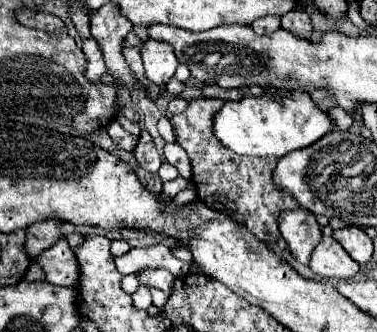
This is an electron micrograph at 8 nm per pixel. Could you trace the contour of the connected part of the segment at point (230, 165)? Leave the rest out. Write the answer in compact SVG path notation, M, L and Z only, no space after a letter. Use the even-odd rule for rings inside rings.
M193 99L189 107L171 117L171 125L175 131L175 141L187 151L193 167L193 183L197 189L197 197L211 209L221 209L226 215L233 215L238 223L245 225L253 235L257 235L265 243L277 243L281 237L277 227L277 217L285 209L297 209L299 203L289 195L289 191L277 187L273 183L273 169L277 167L275 157L251 157L233 155L227 147L223 147L213 133L213 115L225 101L221 99Z

